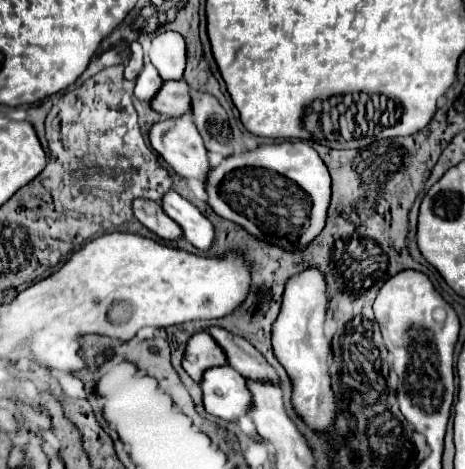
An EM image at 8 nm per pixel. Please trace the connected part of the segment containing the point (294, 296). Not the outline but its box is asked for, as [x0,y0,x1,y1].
[273,269,335,429]

